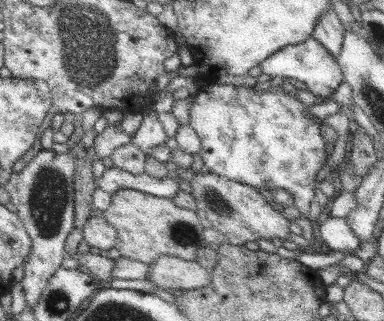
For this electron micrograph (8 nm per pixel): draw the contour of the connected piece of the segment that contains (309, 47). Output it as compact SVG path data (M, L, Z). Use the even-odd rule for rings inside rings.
M307 38L300 44L290 45L278 50L263 60L260 64L262 72L272 78L280 76L281 78L295 78L306 84L307 90L314 96L327 102L332 94L339 88L343 82L343 74L340 65L337 63L337 57L333 57L315 38Z

